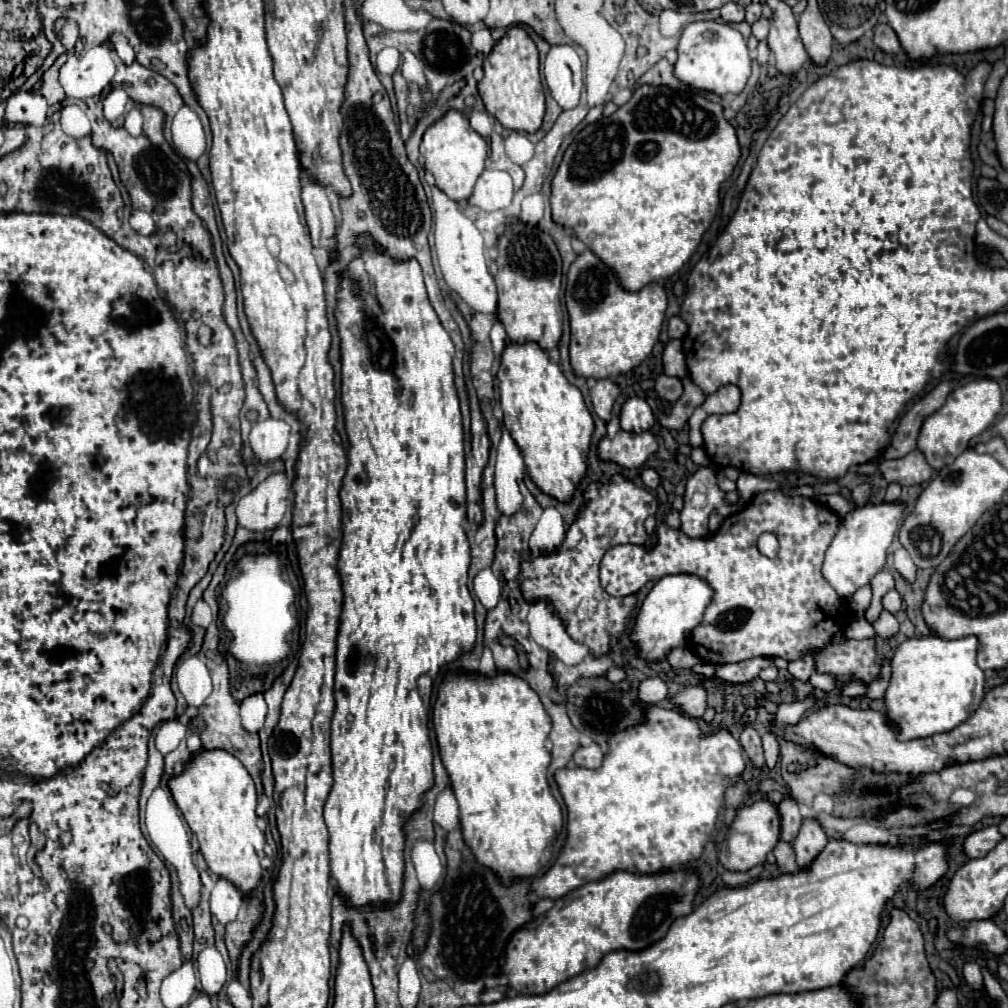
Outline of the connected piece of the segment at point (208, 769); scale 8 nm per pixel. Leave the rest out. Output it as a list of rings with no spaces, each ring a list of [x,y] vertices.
[[[205,750],[185,764],[183,774],[177,774],[169,782],[169,788],[177,808],[199,842],[199,852],[211,874],[233,882],[233,886],[249,896],[261,882],[265,834],[257,826],[257,792],[245,766],[225,750]]]

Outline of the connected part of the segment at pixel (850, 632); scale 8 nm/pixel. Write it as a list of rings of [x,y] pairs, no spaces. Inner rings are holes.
[[[853,618],[853,620],[847,622],[845,638],[861,640],[861,638],[873,638],[873,636],[875,636],[875,630],[873,630],[873,626],[865,618]]]

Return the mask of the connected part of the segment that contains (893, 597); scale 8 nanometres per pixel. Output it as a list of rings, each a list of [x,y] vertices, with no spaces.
[[[889,590],[885,596],[883,596],[883,608],[889,610],[891,614],[895,614],[899,608],[901,608],[901,594],[897,590]]]

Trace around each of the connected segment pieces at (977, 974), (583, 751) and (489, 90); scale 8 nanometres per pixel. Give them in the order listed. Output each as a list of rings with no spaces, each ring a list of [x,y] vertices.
[[[975,962],[964,964],[963,978],[973,990],[981,990],[983,988],[983,974],[981,974],[981,968]]]
[[[593,742],[593,744],[587,746],[587,748],[579,748],[579,750],[575,752],[573,760],[575,760],[577,766],[583,766],[583,768],[599,768],[601,762],[603,762],[603,752],[601,752],[601,748]]]
[[[511,26],[485,58],[483,72],[485,76],[479,82],[479,94],[487,112],[509,130],[537,132],[545,116],[545,96],[539,76],[539,52],[529,34],[519,26]]]

